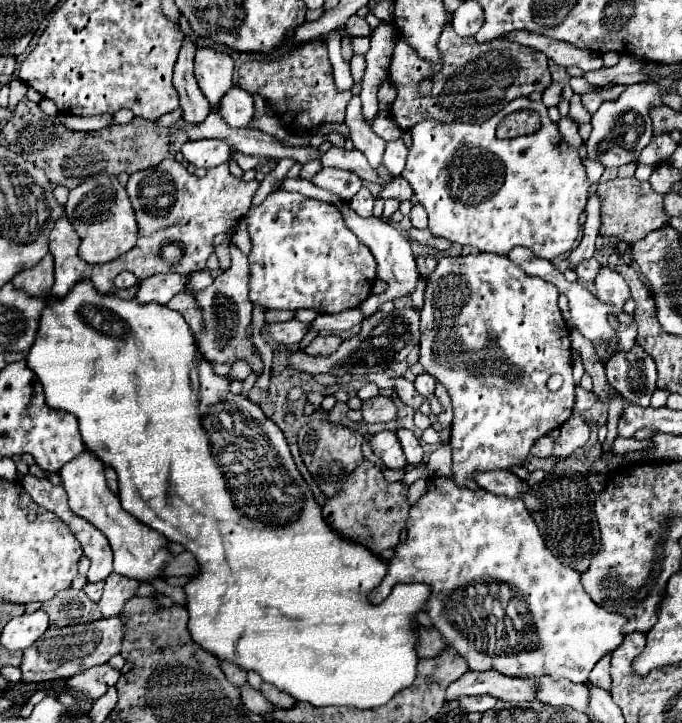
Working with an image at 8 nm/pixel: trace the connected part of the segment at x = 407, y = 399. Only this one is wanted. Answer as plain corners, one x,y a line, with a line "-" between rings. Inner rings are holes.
396,378
394,388
396,388
396,392
398,392
398,396
404,404
414,404
416,402
416,388
414,388
412,382
408,382
404,378

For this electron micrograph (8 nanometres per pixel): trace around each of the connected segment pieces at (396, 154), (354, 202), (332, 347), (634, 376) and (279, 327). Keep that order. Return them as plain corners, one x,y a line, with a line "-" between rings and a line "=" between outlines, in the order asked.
402,138
388,142
386,152
384,152
384,164
386,164
388,172
394,178
398,178
402,174
404,164
406,164
406,156
408,156
408,148
406,148
406,144
404,144
=
362,188
352,200
350,200
350,208
356,212
356,214
360,214
360,216
364,216
364,218
368,218
368,216
372,216
372,208
374,208
374,196
370,194
370,190
366,190
366,188
=
318,336
306,346
306,352
310,356
330,356
330,354
336,352
340,342
342,340
338,336
=
634,346
630,352
618,352
606,362
606,376
610,386
628,402
648,406
654,394
658,372
654,360
=
288,320
288,322
278,322
278,324
268,324
268,334
286,346
296,346
300,340
306,336
310,330
312,322
300,322
300,320

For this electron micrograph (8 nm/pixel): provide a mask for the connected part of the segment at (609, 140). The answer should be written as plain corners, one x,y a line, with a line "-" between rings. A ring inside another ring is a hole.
632,84
628,86
616,100
604,102
592,114
592,134
586,140
588,158
600,160
606,168
618,168
630,162
638,162
640,150
652,138
652,120
650,120
650,106
662,104
662,96
658,84

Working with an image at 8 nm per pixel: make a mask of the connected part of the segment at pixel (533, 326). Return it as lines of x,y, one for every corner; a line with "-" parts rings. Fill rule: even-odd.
476,254
476,256
458,256
458,258
440,258
436,270
428,276
426,282
426,296
424,296
424,308
420,312
420,364
426,374
434,376
450,394
452,406
454,406
454,420
452,420
452,470
454,470
454,482
458,486
464,486
468,478
474,476
474,470
510,470
514,464
522,464
522,460
530,454
532,444
546,436
550,430
562,426
574,408
574,380
572,380
572,356
570,356
570,334
566,328
566,322
562,318
562,312
558,308
558,288
554,284
540,280
538,276
526,276
522,268
518,268
508,256
498,254
-
554,374
562,374
564,384
560,390
552,392
548,388
548,378

